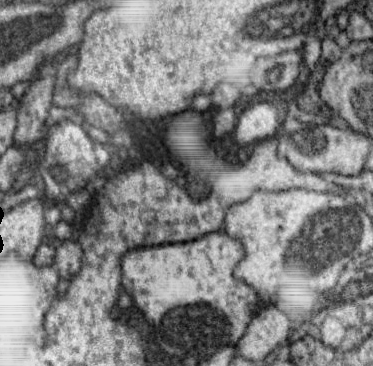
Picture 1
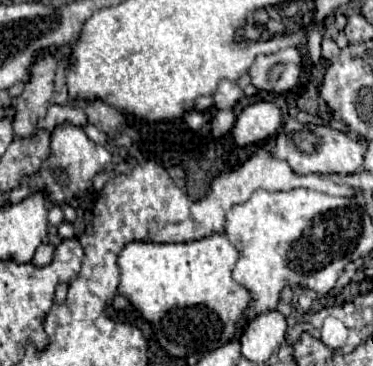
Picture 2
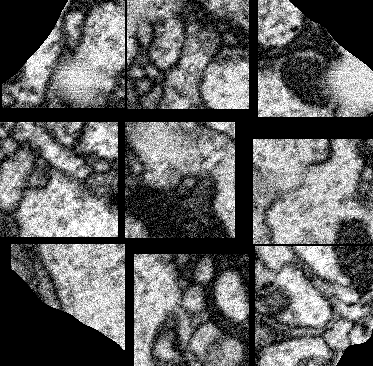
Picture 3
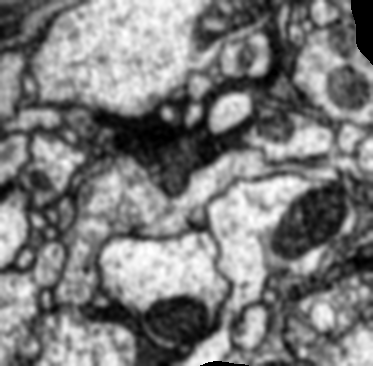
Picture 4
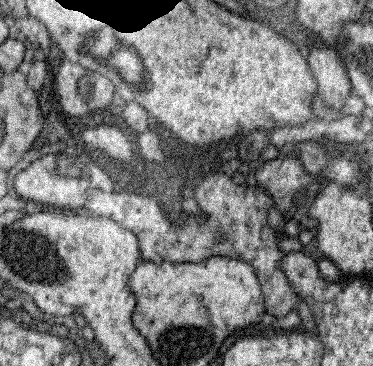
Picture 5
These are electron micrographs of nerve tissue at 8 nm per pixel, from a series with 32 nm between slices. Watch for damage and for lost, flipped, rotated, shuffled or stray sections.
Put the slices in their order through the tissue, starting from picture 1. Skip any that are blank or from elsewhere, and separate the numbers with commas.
1, 2, 4, 3, 5

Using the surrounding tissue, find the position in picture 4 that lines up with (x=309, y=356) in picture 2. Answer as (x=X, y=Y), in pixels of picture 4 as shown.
(x=298, y=341)

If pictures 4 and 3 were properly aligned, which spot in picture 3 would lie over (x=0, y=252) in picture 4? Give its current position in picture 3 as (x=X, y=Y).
(x=120, y=24)

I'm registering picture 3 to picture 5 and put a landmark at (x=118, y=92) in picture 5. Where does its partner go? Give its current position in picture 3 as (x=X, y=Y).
(x=191, y=328)

